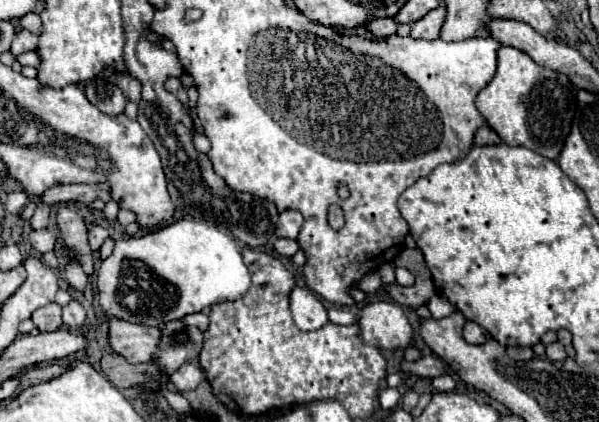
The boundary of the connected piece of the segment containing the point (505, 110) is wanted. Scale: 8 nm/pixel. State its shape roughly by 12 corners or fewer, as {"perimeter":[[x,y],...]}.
{"perimeter":[[500,45],[476,109],[502,143],[556,159],[578,89]]}

